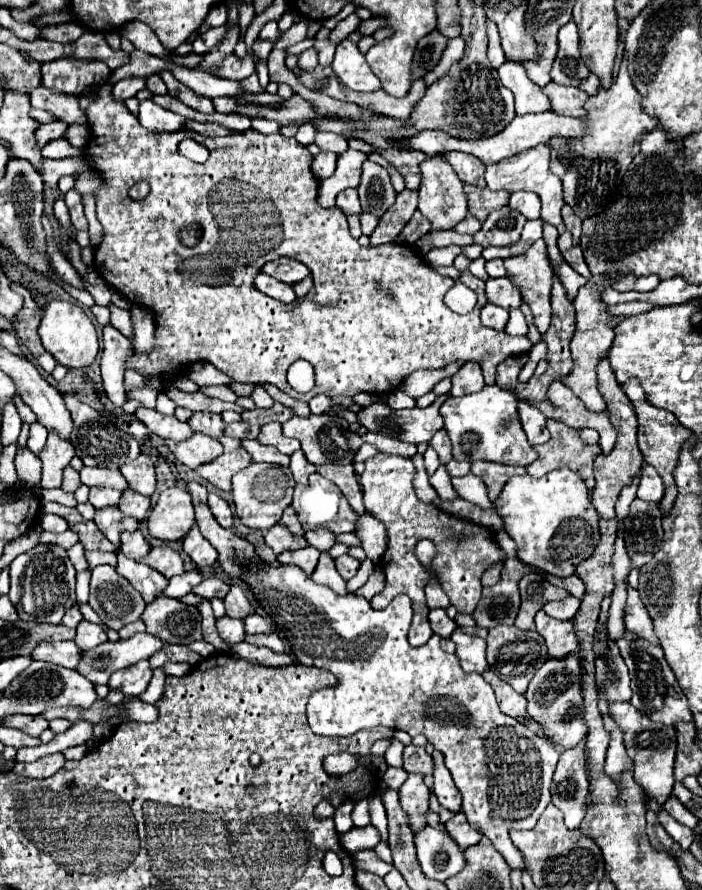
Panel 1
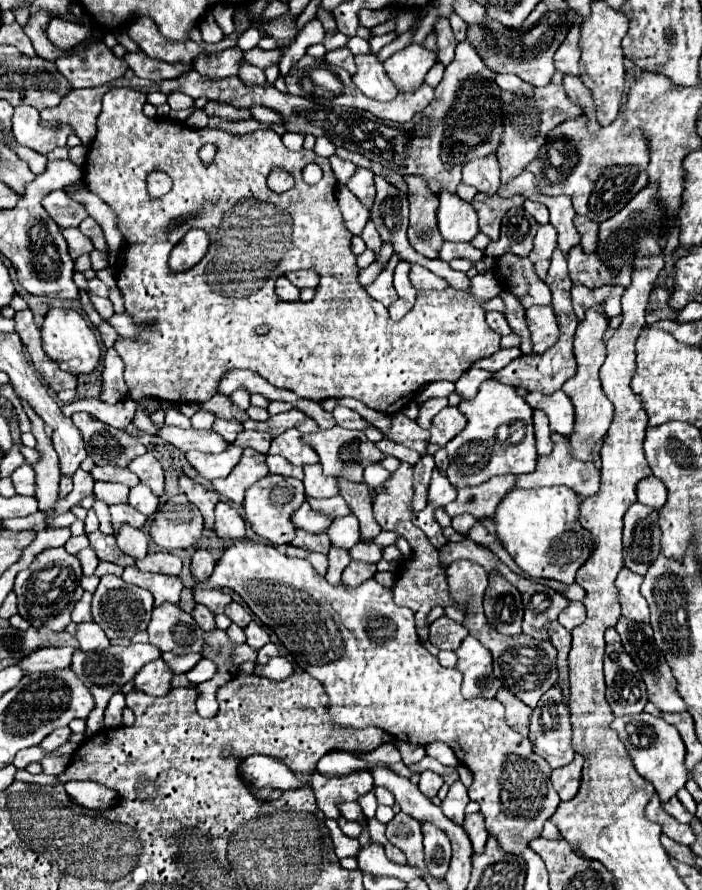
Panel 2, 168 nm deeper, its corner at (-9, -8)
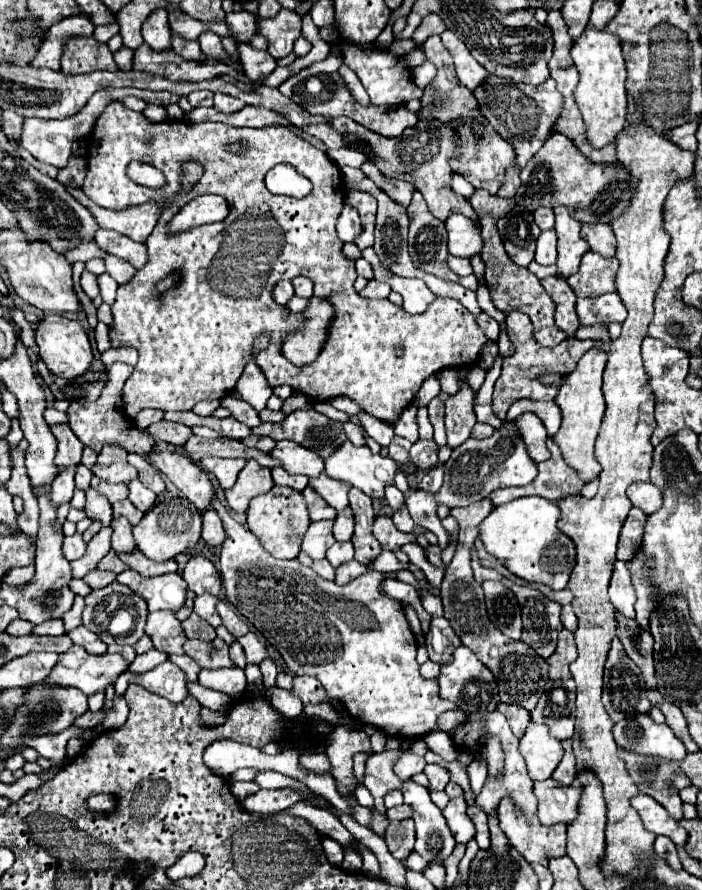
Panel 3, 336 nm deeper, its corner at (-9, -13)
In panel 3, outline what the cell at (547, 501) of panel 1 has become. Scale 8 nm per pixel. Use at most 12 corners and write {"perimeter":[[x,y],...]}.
{"perimeter":[[545,497],[495,507],[479,527],[513,575],[565,589],[575,543]]}

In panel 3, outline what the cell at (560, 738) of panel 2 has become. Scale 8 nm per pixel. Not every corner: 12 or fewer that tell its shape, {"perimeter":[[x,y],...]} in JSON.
{"perimeter":[[529,723],[519,751],[531,779],[549,779],[565,753],[543,723]]}

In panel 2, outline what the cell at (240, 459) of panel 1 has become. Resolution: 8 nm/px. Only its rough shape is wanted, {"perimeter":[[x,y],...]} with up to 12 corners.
{"perimeter":[[245,448],[215,490],[241,504],[245,490],[269,474],[265,454]]}

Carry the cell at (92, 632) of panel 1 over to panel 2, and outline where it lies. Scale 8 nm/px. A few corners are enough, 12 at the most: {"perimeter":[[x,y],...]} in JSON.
{"perimeter":[[95,622],[77,624],[81,650],[105,650],[109,638]]}

